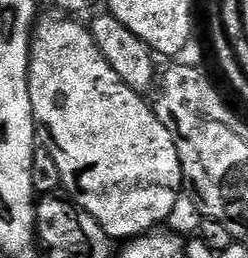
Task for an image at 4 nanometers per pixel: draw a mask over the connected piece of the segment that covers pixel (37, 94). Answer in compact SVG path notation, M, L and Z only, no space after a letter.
M69 16L57 17L61 18L42 17L34 25L29 44L29 95L33 109L33 124L37 128L37 138L51 152L51 156L55 156L55 164L59 164L59 176L64 193L91 216L95 216L95 220L99 220L103 232L107 232L109 238L114 240L138 238L140 234L148 234L150 230L158 229L162 224L168 223L165 221L172 216L173 209L177 206L177 197L181 194L181 186L183 187L183 175L175 140L171 132L167 132L167 128L159 120L156 109L150 103L148 106L142 95L136 94L131 88L127 88L127 84L123 84L123 80L119 80L119 72L115 72L103 56L103 52L99 52L93 39L92 29L86 23L84 26L81 20L74 20Z

